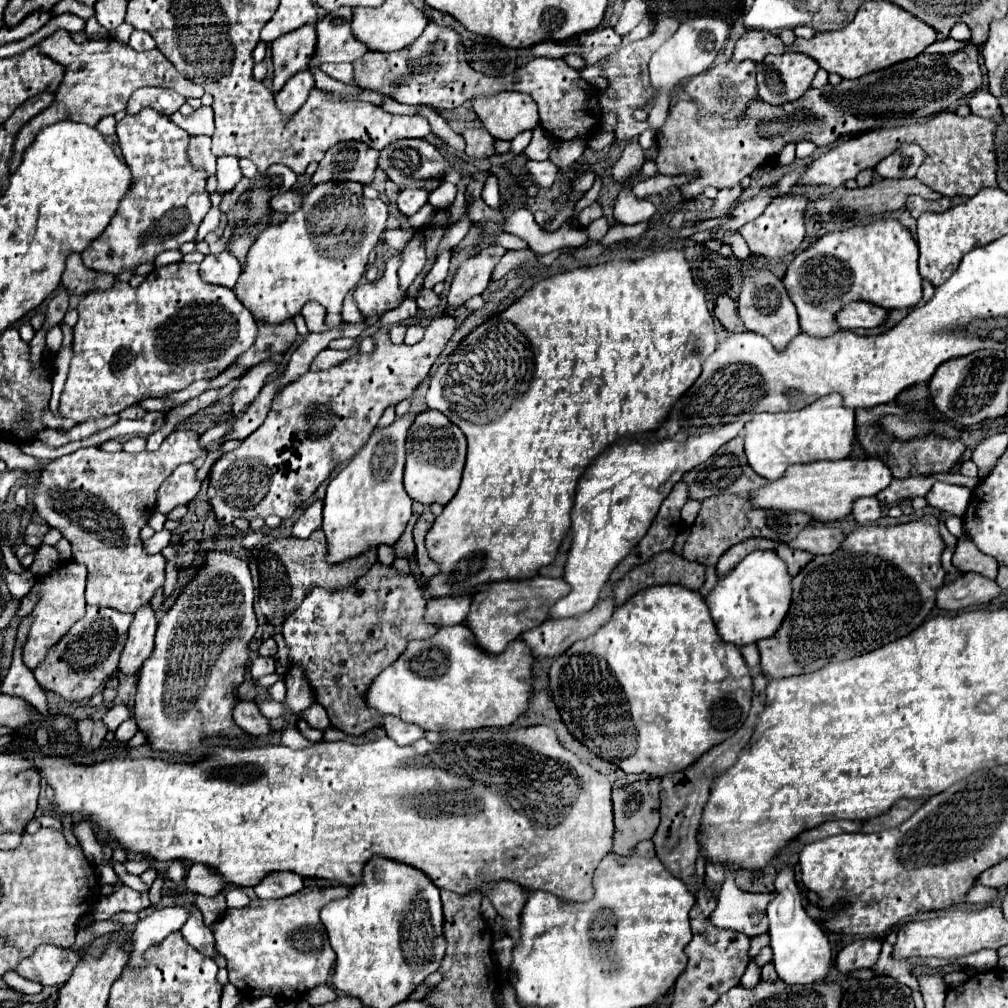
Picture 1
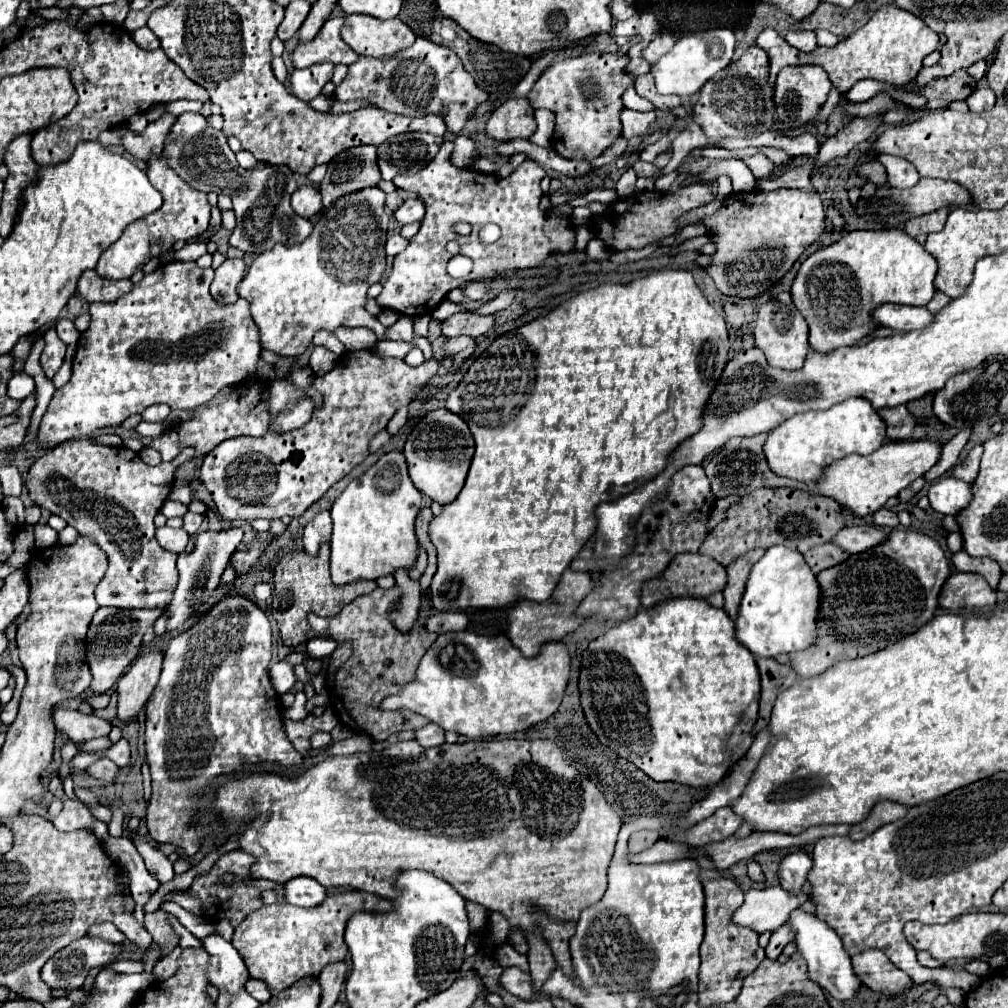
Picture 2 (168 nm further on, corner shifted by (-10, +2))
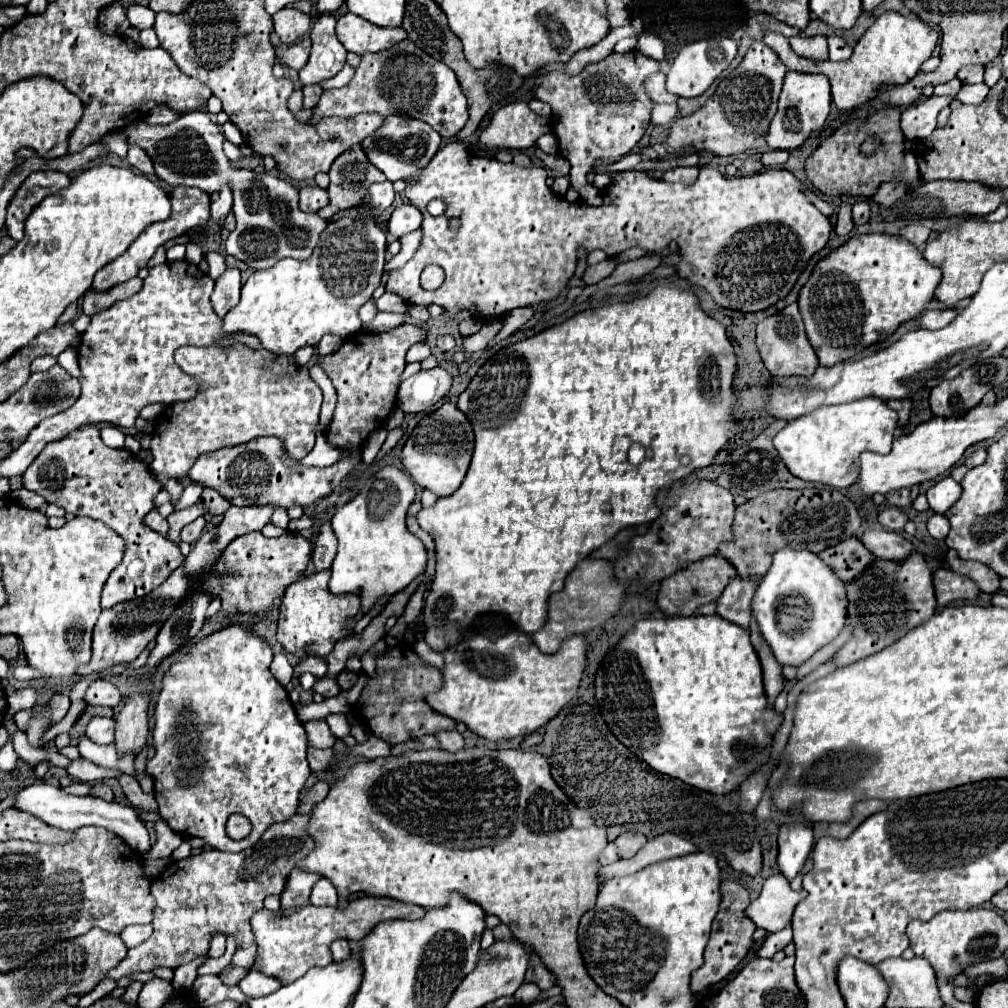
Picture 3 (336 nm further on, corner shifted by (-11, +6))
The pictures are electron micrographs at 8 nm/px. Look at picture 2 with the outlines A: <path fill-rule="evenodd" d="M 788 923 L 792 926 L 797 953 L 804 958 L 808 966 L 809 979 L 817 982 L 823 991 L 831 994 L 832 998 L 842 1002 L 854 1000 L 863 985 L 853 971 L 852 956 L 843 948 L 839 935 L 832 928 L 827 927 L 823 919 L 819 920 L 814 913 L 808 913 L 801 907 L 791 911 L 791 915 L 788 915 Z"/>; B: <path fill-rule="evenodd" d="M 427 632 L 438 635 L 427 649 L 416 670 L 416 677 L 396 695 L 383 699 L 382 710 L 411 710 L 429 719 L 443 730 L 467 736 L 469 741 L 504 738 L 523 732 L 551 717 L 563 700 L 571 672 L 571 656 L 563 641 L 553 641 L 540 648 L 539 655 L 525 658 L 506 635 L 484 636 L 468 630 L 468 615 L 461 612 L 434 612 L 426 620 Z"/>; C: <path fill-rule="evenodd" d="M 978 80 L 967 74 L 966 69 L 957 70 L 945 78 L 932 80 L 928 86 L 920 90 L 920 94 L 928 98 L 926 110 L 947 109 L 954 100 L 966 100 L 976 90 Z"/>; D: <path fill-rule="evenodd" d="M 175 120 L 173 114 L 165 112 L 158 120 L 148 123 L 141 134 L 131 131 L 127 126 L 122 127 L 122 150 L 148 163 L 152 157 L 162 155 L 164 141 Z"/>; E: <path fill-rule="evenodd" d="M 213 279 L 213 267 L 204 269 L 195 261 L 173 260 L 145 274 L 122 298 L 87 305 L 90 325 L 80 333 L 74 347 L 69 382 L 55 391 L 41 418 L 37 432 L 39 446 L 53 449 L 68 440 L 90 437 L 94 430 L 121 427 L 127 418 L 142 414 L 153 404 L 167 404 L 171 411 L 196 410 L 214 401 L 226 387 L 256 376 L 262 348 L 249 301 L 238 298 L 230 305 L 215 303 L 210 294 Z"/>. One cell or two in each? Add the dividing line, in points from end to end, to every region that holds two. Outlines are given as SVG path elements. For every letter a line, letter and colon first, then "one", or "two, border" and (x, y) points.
A: one
B: two, border (467, 629), (452, 631), (438, 635)
C: one
D: one
E: one

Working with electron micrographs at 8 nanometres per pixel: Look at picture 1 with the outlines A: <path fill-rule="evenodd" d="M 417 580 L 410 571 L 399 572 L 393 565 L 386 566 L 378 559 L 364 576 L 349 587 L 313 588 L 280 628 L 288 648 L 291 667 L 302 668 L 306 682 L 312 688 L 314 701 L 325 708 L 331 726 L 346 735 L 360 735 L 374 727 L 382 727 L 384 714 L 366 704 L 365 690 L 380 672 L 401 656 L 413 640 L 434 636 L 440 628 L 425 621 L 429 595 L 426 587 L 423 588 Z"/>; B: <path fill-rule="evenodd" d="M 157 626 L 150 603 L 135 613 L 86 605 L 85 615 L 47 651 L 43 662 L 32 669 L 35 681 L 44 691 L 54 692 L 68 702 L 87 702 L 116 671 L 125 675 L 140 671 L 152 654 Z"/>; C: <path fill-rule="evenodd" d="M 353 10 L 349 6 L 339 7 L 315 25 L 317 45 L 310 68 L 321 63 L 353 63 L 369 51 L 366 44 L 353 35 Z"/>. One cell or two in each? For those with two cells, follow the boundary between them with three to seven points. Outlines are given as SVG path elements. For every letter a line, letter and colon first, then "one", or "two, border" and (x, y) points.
A: one
B: two, border (134, 613), (133, 619), (128, 625), (125, 643), (119, 656), (118, 669)
C: one

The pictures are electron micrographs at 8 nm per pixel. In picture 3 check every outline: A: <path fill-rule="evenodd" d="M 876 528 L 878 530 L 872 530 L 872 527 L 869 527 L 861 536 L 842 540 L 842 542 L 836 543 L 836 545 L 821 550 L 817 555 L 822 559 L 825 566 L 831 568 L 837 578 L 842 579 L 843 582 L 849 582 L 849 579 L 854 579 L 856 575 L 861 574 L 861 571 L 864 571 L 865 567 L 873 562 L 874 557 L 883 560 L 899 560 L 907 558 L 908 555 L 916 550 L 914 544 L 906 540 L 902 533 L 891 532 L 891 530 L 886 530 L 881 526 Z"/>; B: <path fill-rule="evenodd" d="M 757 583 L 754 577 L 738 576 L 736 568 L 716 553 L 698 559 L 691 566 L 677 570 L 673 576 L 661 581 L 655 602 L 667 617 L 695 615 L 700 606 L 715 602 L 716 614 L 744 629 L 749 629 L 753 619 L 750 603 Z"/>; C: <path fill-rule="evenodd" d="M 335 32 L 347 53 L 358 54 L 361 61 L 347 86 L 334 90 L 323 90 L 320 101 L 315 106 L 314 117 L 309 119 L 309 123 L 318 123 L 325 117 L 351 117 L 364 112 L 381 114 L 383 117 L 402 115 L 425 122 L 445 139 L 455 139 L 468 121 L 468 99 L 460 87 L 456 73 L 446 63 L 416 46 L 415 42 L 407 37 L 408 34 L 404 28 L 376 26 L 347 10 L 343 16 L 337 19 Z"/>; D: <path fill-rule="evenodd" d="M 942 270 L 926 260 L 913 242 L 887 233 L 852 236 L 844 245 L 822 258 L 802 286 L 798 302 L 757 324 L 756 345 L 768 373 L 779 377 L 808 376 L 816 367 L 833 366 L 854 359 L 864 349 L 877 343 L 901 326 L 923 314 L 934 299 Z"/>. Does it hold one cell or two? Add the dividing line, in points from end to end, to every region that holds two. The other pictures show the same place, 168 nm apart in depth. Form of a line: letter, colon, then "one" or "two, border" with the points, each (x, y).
A: two, border (858, 536), (859, 541), (875, 556)
B: two, border (737, 576), (725, 586), (715, 601)
C: two, border (407, 37), (387, 49), (367, 52), (361, 57)
D: two, border (797, 302), (807, 340), (813, 348), (819, 364)

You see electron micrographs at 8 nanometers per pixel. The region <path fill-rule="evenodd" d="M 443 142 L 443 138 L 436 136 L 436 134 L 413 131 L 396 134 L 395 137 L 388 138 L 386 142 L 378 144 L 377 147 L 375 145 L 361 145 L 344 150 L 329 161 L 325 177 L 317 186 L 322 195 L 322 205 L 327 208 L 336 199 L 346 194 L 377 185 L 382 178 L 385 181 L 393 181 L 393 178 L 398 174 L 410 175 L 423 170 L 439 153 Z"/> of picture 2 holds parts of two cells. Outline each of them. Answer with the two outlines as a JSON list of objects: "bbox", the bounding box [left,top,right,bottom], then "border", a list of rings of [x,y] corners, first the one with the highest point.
[{"bbox":[377,132,443,181],"border":[[[428,132],[396,134],[377,145],[377,164],[383,180],[393,181],[398,174],[423,170],[443,145],[443,138]]]},{"bbox":[318,145,382,207],"border":[[[375,145],[354,146],[329,161],[325,177],[318,185],[322,205],[329,207],[336,199],[363,188],[377,185],[382,179]]]}]

